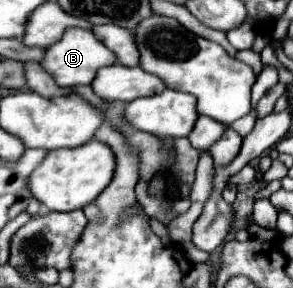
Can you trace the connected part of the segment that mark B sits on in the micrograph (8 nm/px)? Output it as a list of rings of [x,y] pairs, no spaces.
[[[69,27],[61,41],[53,43],[51,47],[47,47],[45,59],[41,61],[41,65],[51,73],[51,77],[55,79],[55,83],[59,87],[89,85],[95,79],[95,73],[101,67],[115,65],[115,63],[117,63],[115,53],[109,51],[91,31],[85,31],[85,29],[79,29],[79,27]]]

